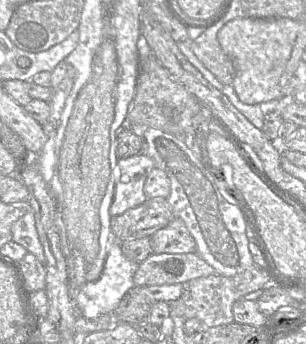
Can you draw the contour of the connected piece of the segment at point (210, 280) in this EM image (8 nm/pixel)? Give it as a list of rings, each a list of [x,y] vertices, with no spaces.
[[[218,274],[183,283],[181,296],[169,303],[171,320],[181,317],[201,320],[207,328],[234,322],[232,306],[237,301],[233,279]]]

